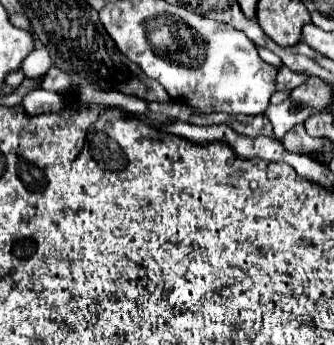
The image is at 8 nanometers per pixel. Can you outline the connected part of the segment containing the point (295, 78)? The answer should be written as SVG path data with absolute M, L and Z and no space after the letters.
M280 67L276 87L278 87L278 91L292 91L298 85L302 85L302 81L306 81L306 77L310 77L310 75L308 73L294 73L288 67Z

